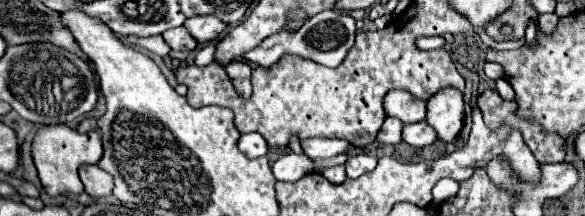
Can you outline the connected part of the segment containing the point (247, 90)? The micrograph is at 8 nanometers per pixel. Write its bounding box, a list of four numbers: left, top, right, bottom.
[226,60,252,98]

